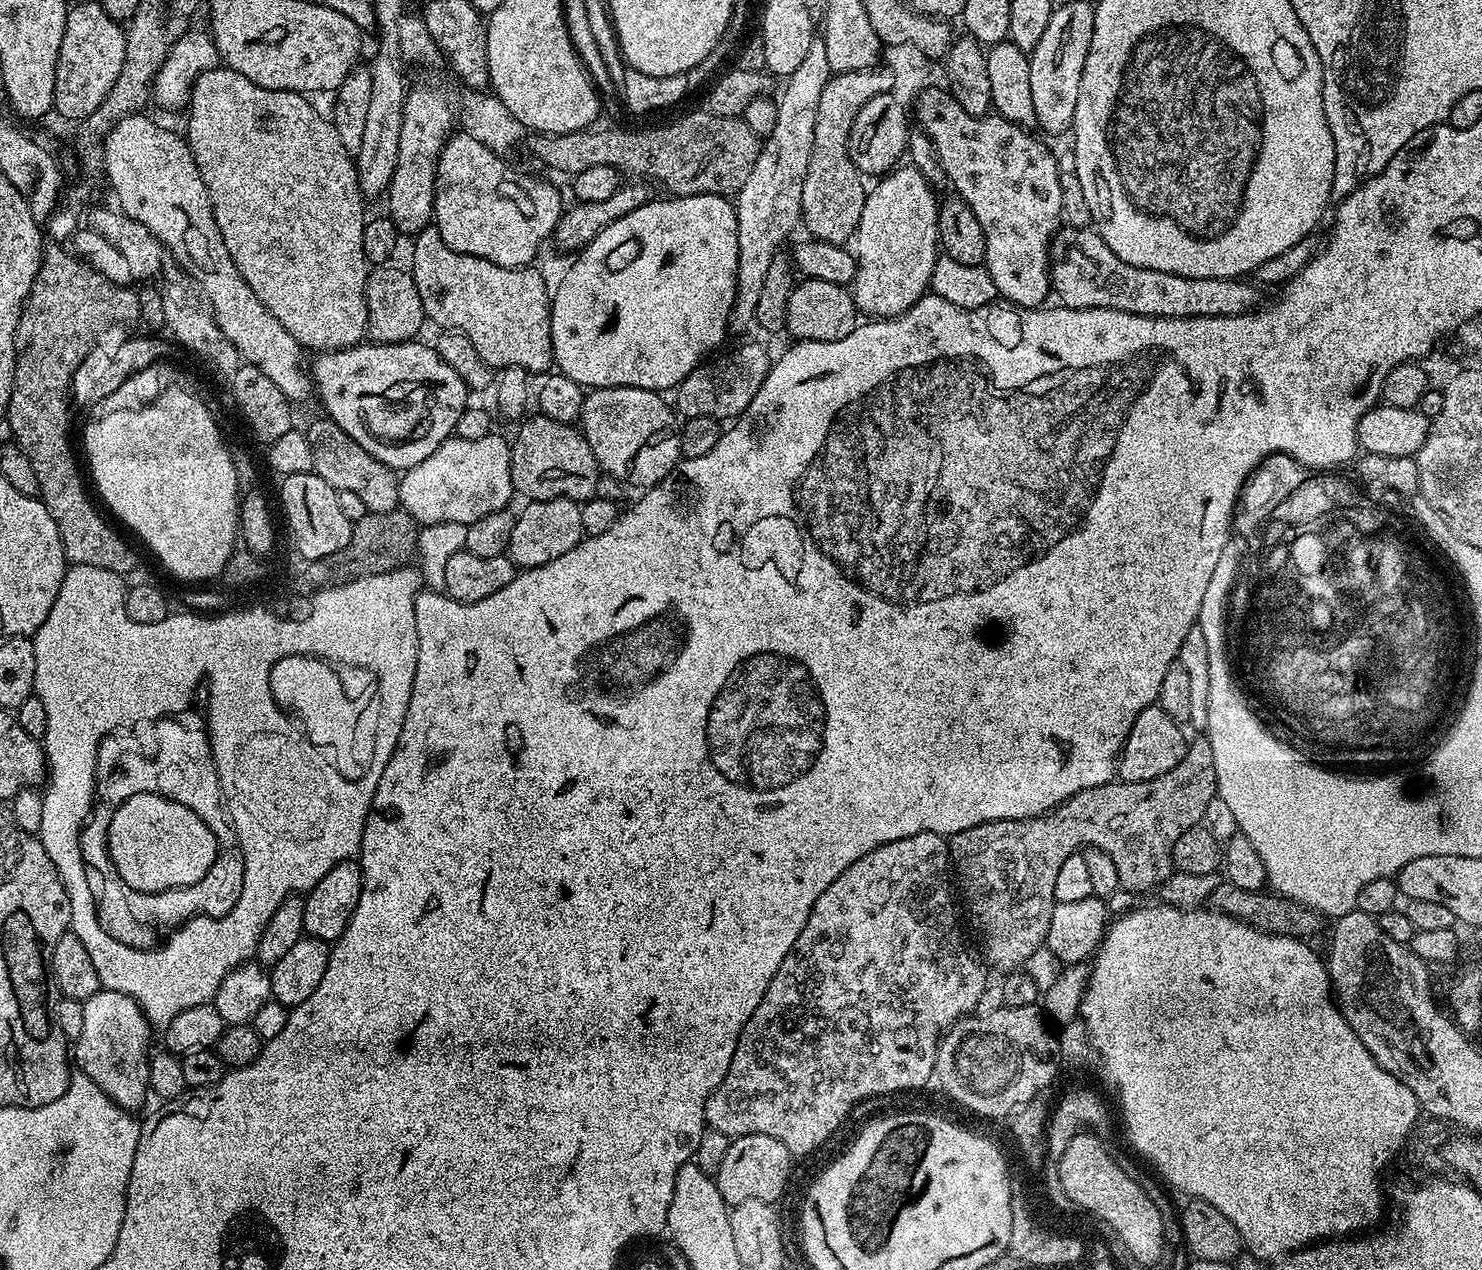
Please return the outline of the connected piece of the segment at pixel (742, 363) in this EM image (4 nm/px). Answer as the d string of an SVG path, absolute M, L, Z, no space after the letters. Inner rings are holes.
M744 344L713 364L702 362L684 381L676 385L675 411L684 418L712 416L721 422L741 416L750 406L750 402L754 402L758 386L766 382L766 374L771 370L772 362L773 357L768 356L767 350L760 344Z

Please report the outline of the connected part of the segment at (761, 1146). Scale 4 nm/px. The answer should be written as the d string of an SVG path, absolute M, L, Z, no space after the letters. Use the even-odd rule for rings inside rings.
M766 1134L738 1136L729 1143L726 1159L722 1166L718 1166L714 1179L722 1198L730 1206L751 1202L753 1198L758 1198L758 1202L775 1205L788 1188L792 1164L793 1156L788 1153L786 1146L782 1146L782 1142L778 1142L778 1138L766 1138Z

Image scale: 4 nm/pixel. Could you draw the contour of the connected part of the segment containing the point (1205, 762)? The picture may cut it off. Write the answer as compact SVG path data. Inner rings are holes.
M1206 738L1196 741L1193 739L1184 751L1182 762L1178 762L1178 766L1173 766L1171 770L1166 770L1166 774L1125 780L1128 780L1125 784L1109 782L1082 790L1042 816L991 820L947 837L950 868L954 873L959 895L960 892L964 895L964 904L980 931L980 940L984 943L983 959L989 965L992 963L1000 974L1023 969L1027 965L1024 963L1036 951L1045 947L1046 918L1057 903L1054 898L1054 881L1058 875L1058 866L1062 866L1066 858L1077 855L1081 850L1088 850L1084 848L1097 848L1108 855L1108 860L1116 871L1114 879L1123 891L1138 894L1148 892L1151 888L1159 889L1168 882L1174 871L1174 842L1178 841L1186 830L1203 821L1210 798L1218 795L1214 750Z

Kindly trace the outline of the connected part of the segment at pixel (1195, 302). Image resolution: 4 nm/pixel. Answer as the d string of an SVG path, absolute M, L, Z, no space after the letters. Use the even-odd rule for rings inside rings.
M1064 226L1052 238L1050 288L1066 308L1105 308L1139 316L1245 316L1257 307L1255 283L1244 278L1186 278L1122 262L1091 227Z

